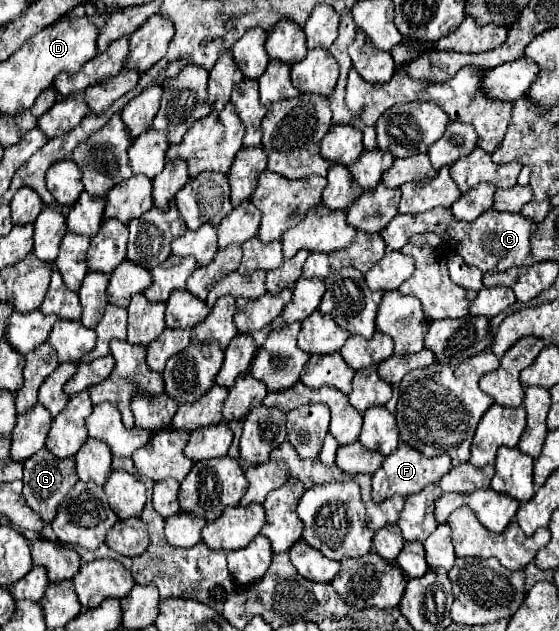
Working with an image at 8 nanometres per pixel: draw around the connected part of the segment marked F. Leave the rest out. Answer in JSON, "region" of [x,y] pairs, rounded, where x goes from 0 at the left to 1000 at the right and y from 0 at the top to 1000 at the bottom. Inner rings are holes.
{"region":[[[716,697],[716,710],[708,710],[708,716],[701,716],[701,723],[691,723],[687,735],[680,745],[669,748],[665,754],[665,792],[669,796],[687,796],[691,789],[716,783],[716,786],[733,786],[751,780],[758,770],[784,764],[794,751],[805,748],[805,726],[798,719],[791,723],[776,723],[776,726],[762,726],[758,719],[751,719],[741,710],[730,710],[730,704],[723,704]]]}

